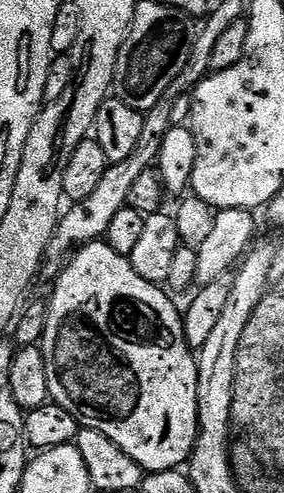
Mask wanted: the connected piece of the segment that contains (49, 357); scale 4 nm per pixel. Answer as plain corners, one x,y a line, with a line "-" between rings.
103,240
91,242
75,251
73,257
55,279
53,289
55,289
55,295
47,302
47,322
43,325
43,341
41,343
41,349
45,356
45,376
49,376
50,401
69,412
70,416
75,417
82,429
96,430
109,436
109,440
113,440
113,444
117,444
117,448
121,448
129,456
133,456
133,460
137,460
137,464
143,471
156,474
162,470
180,469
190,459
199,435
199,421
197,420
199,364
196,355
185,340
183,316
180,307
177,308
171,303
170,296
172,297
172,295
162,285
142,278
131,267
130,257
113,252
113,248
109,248
106,241

